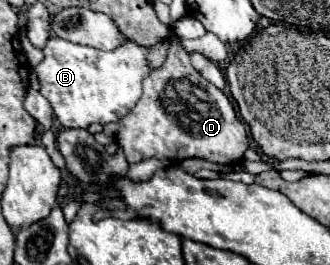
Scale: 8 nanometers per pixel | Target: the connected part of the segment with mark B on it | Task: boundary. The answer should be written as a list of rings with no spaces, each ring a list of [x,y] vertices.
[[[52,35],[44,47],[44,61],[36,65],[40,93],[50,101],[56,119],[64,127],[88,129],[92,123],[120,121],[140,99],[142,79],[150,73],[146,47],[126,41],[114,51],[100,51]]]

